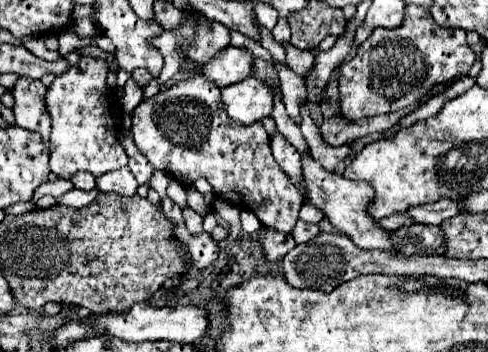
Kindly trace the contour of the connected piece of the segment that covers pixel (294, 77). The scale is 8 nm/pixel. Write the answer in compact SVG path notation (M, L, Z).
M272 60L278 78L280 78L280 92L284 98L284 104L288 108L288 114L296 124L300 124L300 106L306 100L306 82L292 70L288 64L282 64L278 60Z

